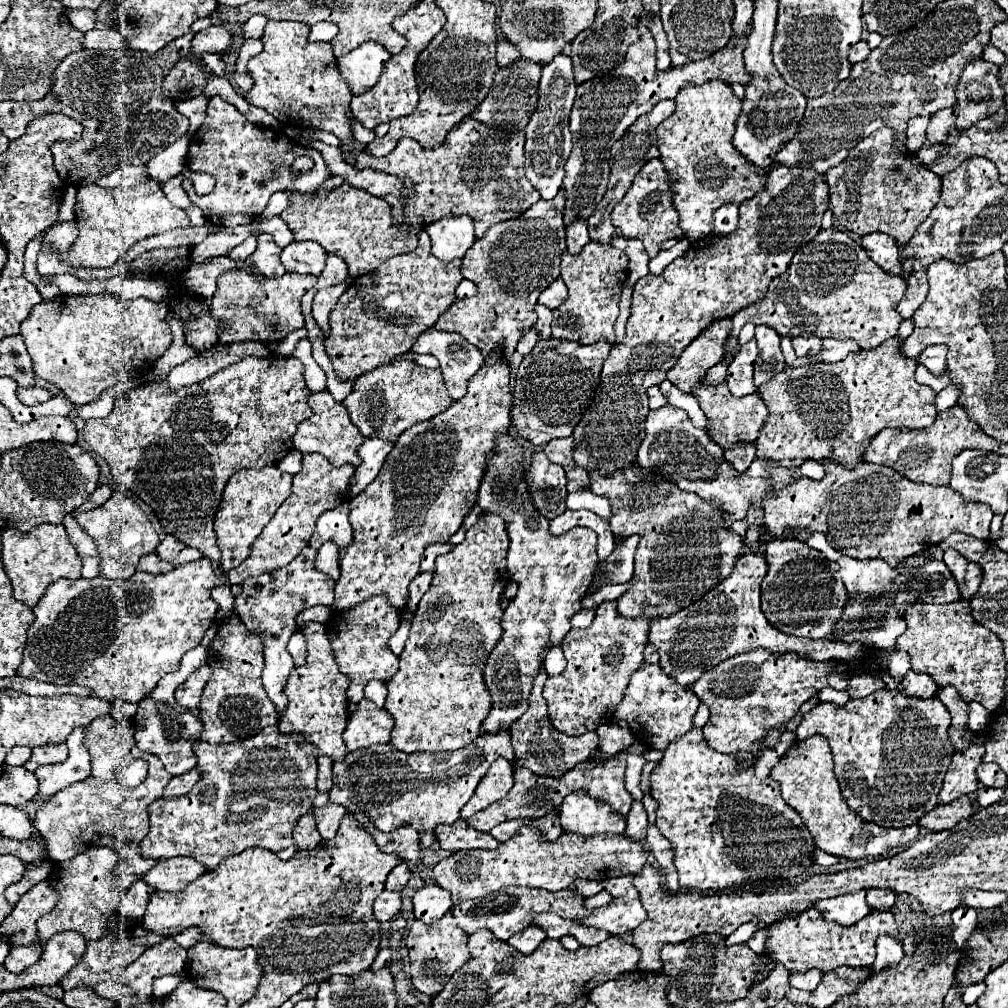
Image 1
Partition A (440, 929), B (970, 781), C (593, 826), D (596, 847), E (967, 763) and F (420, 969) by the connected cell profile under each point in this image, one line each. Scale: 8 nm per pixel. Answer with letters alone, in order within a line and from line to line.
A F
B E
C
D

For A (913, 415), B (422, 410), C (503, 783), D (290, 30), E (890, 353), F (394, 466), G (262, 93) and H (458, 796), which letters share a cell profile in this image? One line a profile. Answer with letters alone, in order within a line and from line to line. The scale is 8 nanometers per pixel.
A E
B
C
D G
F
H

